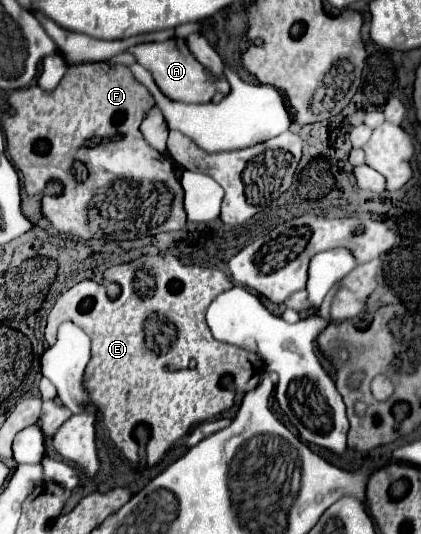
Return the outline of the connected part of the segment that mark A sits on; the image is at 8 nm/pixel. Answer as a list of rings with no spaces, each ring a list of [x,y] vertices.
[[[170,39],[164,43],[142,43],[130,49],[130,53],[138,59],[140,65],[146,65],[148,71],[152,71],[154,81],[158,83],[158,87],[162,89],[164,95],[168,95],[174,101],[184,101],[184,103],[206,103],[212,99],[212,95],[216,91],[220,93],[228,93],[228,81],[224,77],[214,79],[196,59],[194,55],[188,51],[188,47],[184,45],[182,39]]]

